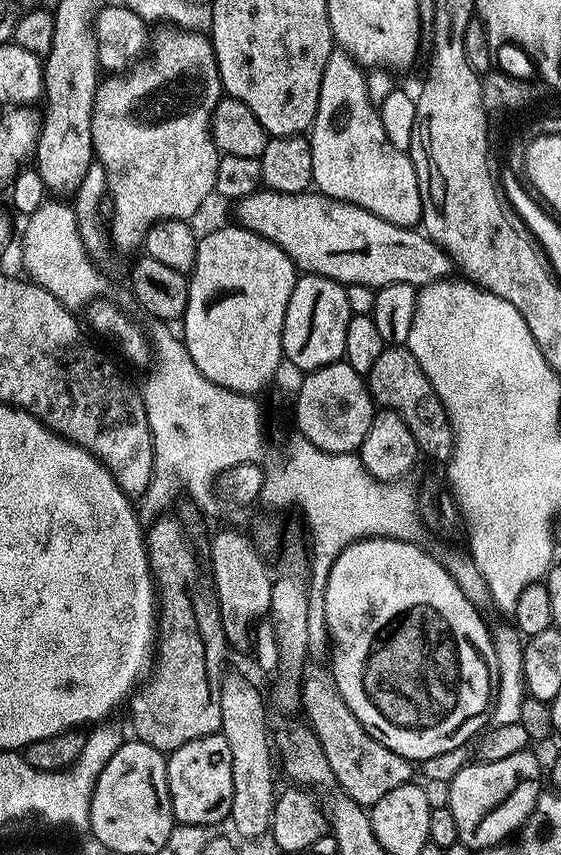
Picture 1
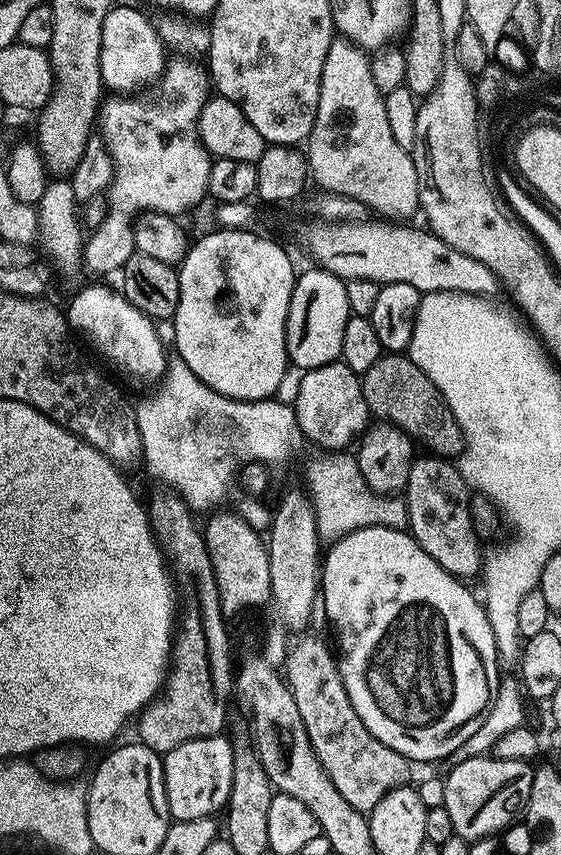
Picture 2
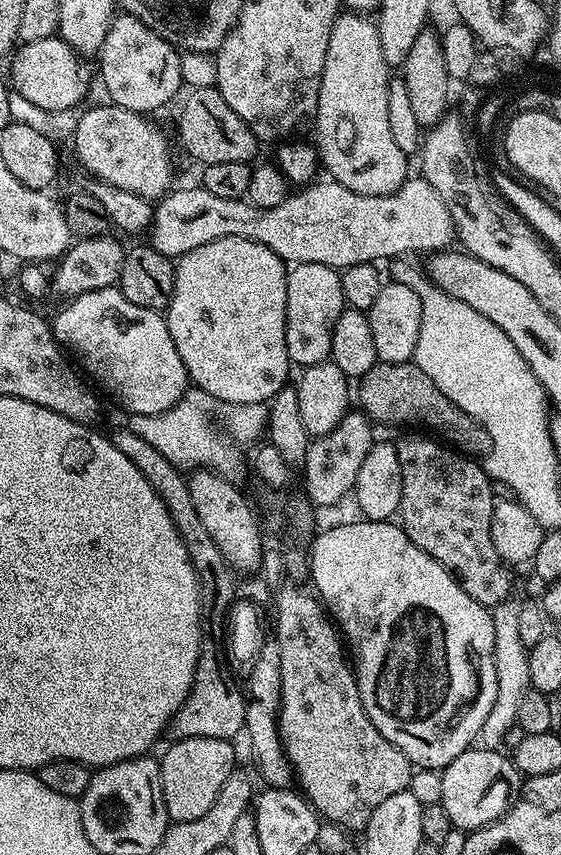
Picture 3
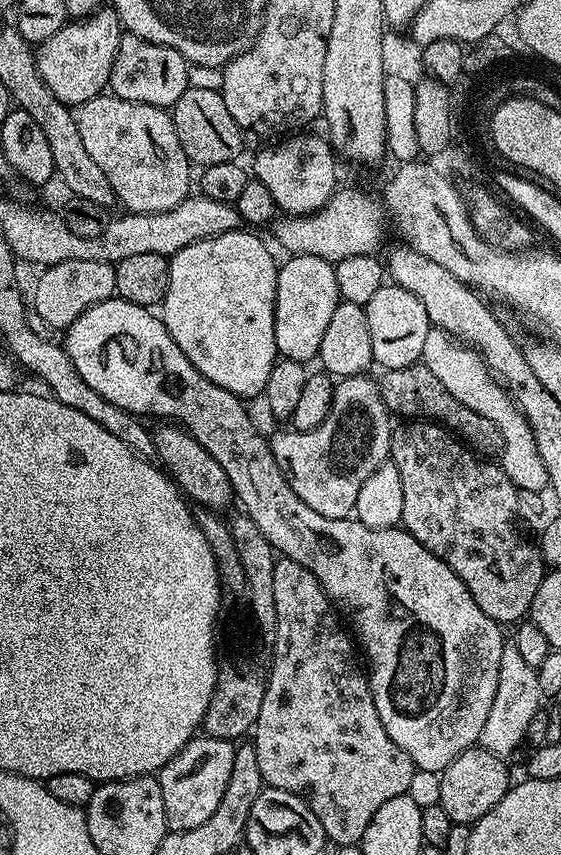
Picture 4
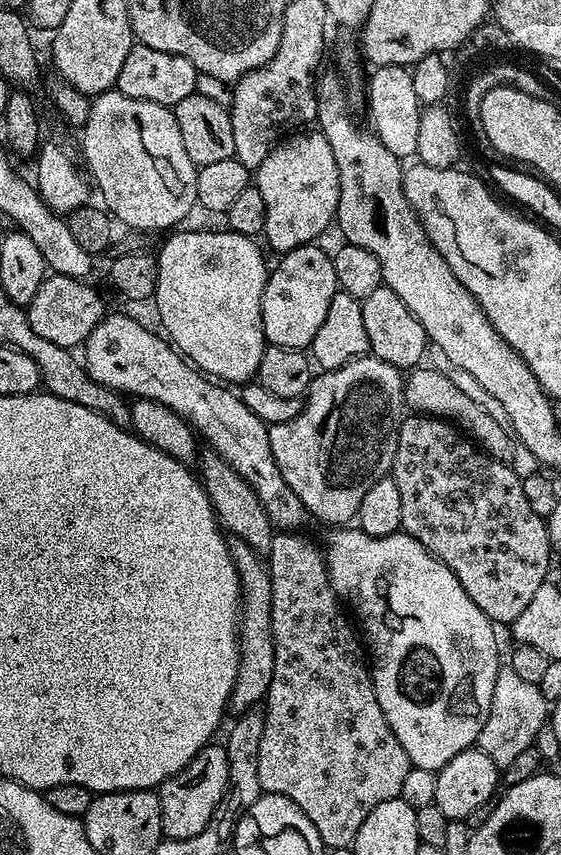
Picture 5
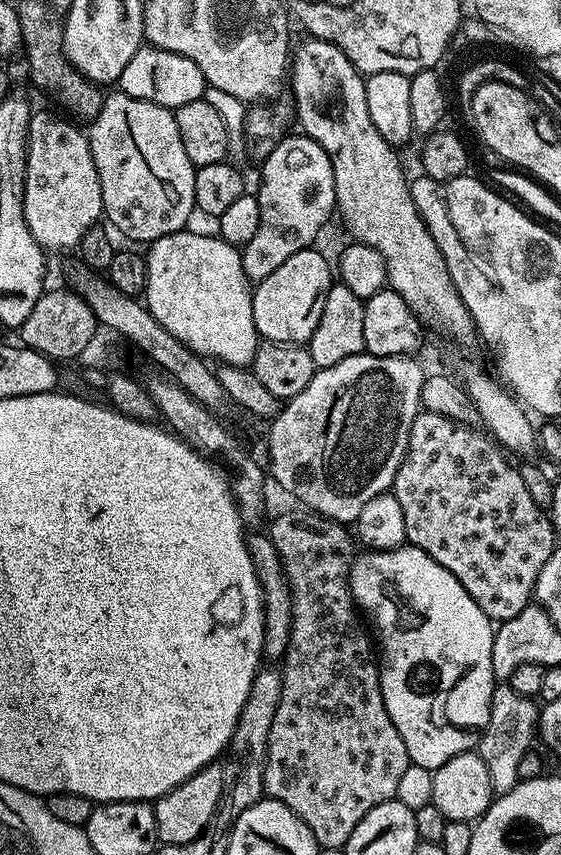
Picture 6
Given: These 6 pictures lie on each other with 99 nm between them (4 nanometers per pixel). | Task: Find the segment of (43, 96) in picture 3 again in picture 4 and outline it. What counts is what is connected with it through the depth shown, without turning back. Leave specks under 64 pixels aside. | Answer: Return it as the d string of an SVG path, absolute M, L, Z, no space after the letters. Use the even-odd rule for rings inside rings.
M101 6L90 18L65 24L58 34L54 34L54 38L39 45L35 49L38 74L42 74L42 82L50 86L54 98L69 106L79 106L101 95L112 79L112 67L121 35L122 25L115 8Z

